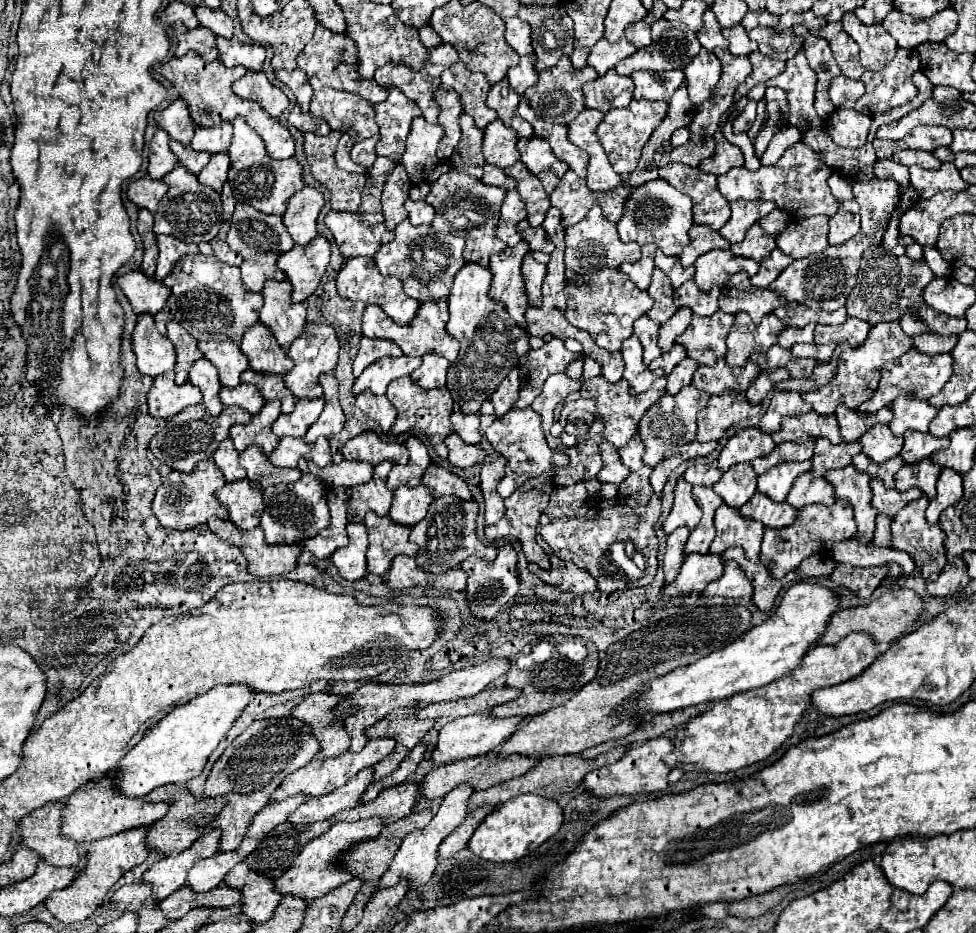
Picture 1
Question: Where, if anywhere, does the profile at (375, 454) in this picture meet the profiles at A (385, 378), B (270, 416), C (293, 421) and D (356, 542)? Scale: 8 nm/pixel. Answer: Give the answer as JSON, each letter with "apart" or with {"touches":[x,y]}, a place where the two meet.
{"A":"apart","B":"apart","C":"apart","D":"apart"}

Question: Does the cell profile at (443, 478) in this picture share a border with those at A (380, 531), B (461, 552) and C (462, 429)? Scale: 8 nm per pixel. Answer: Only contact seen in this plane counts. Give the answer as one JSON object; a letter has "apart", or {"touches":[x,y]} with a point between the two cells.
{"A":"apart","B":{"touches":[454,495]},"C":"apart"}

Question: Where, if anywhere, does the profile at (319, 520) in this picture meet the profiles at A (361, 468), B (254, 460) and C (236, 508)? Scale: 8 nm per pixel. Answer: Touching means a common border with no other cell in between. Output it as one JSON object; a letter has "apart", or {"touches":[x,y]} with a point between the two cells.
{"A":{"touches":[316,476]},"B":{"touches":[286,482]},"C":{"touches":[263,506]}}

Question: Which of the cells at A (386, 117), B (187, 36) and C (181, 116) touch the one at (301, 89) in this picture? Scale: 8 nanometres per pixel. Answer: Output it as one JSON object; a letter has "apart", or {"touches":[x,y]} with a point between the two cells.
{"A":"apart","B":"apart","C":"apart"}

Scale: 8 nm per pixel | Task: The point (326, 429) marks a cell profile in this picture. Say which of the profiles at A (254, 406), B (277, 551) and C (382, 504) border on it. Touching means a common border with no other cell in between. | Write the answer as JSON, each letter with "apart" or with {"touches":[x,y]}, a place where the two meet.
{"A":"apart","B":"apart","C":"apart"}

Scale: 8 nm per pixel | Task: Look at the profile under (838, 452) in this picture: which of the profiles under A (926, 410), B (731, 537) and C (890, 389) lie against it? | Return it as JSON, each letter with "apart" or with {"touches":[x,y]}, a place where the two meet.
{"A":"apart","B":"apart","C":"apart"}

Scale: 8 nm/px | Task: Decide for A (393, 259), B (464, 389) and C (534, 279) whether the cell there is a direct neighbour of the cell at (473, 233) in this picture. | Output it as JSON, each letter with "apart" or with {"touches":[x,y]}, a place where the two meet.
{"A":{"touches":[453,235]},"B":{"touches":[477,264]},"C":"apart"}

